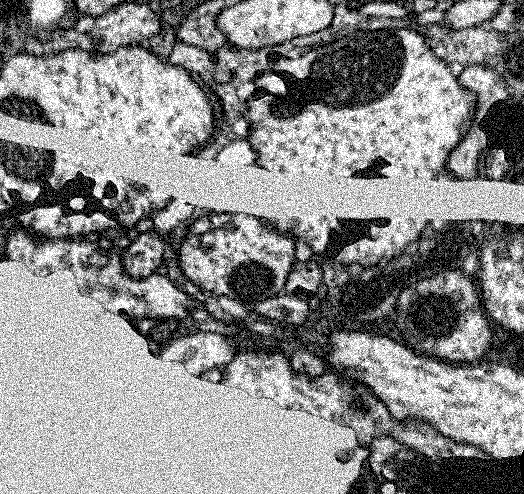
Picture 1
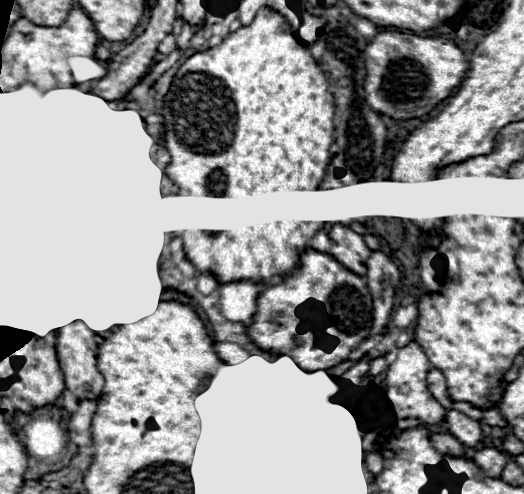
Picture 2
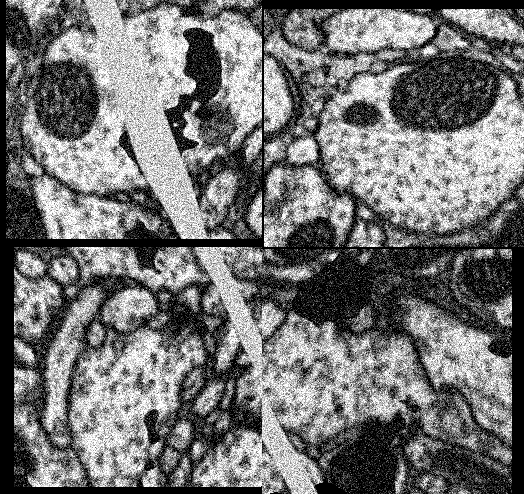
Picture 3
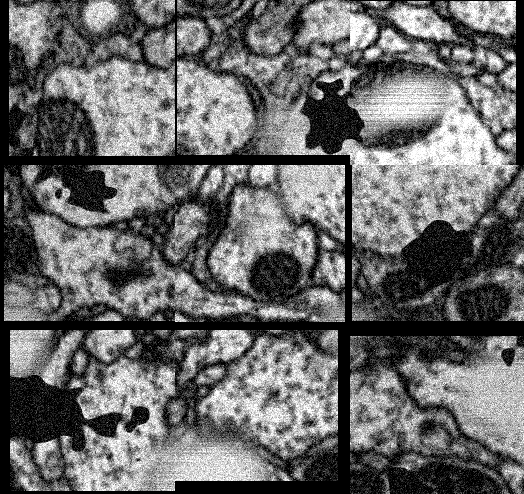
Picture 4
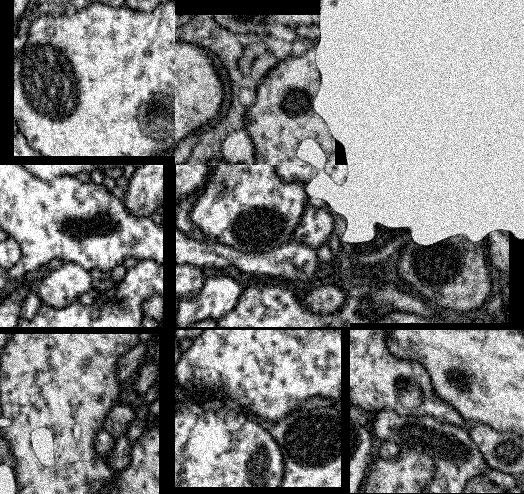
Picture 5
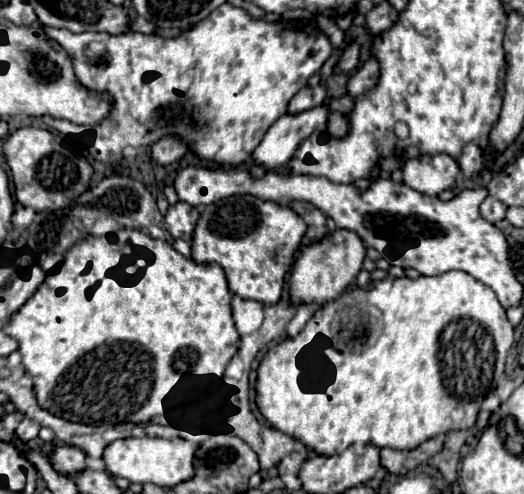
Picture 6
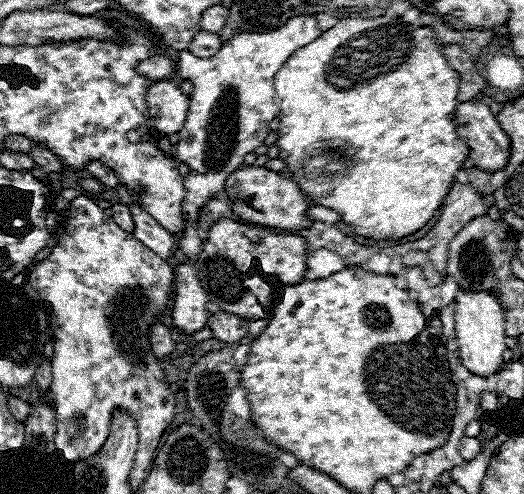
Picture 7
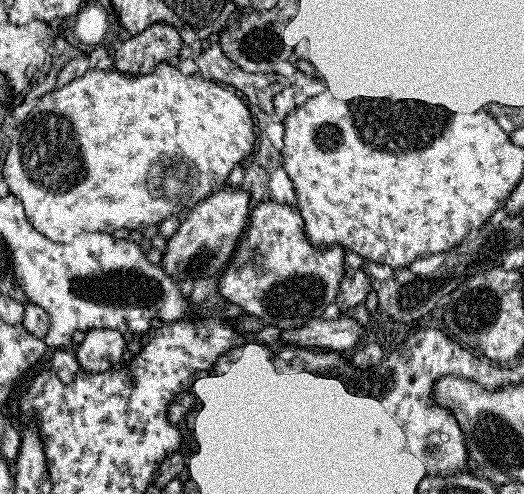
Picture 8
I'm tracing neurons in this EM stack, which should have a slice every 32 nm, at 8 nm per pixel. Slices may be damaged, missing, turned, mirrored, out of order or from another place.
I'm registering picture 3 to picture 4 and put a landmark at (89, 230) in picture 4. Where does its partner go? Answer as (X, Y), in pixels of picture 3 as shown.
(92, 197)

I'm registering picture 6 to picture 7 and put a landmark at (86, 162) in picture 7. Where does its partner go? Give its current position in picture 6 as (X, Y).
(375, 62)

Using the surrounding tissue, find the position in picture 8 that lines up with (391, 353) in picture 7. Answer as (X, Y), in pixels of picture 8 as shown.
(363, 126)

